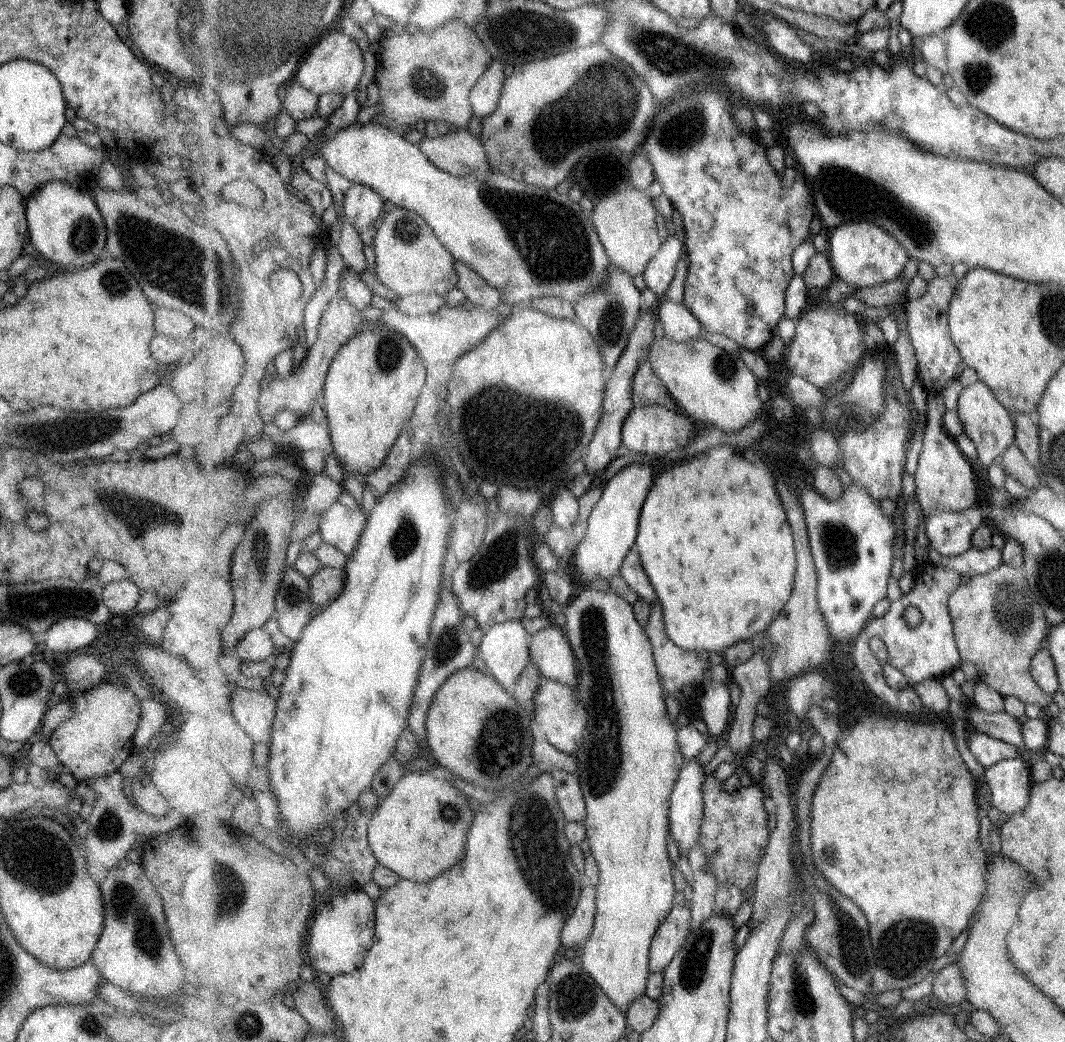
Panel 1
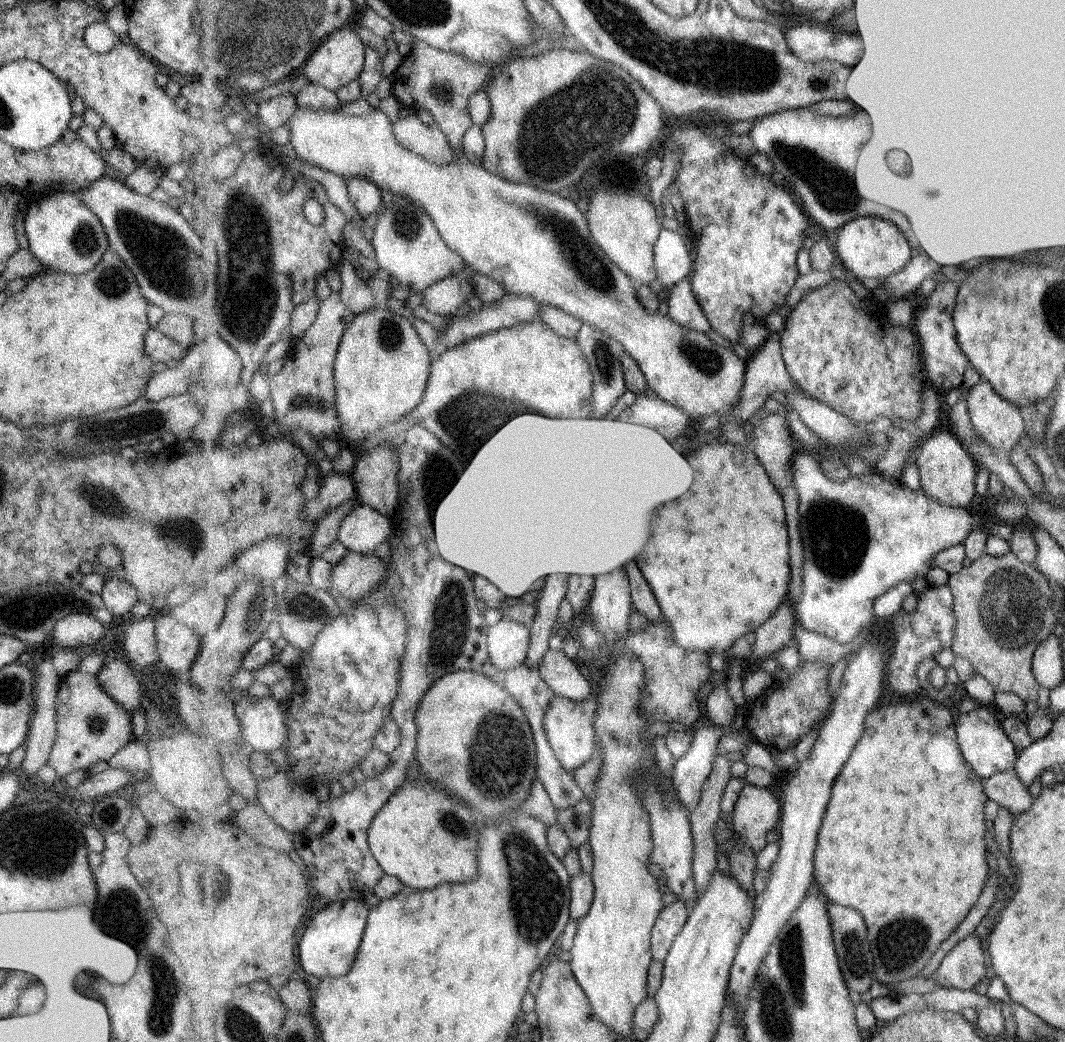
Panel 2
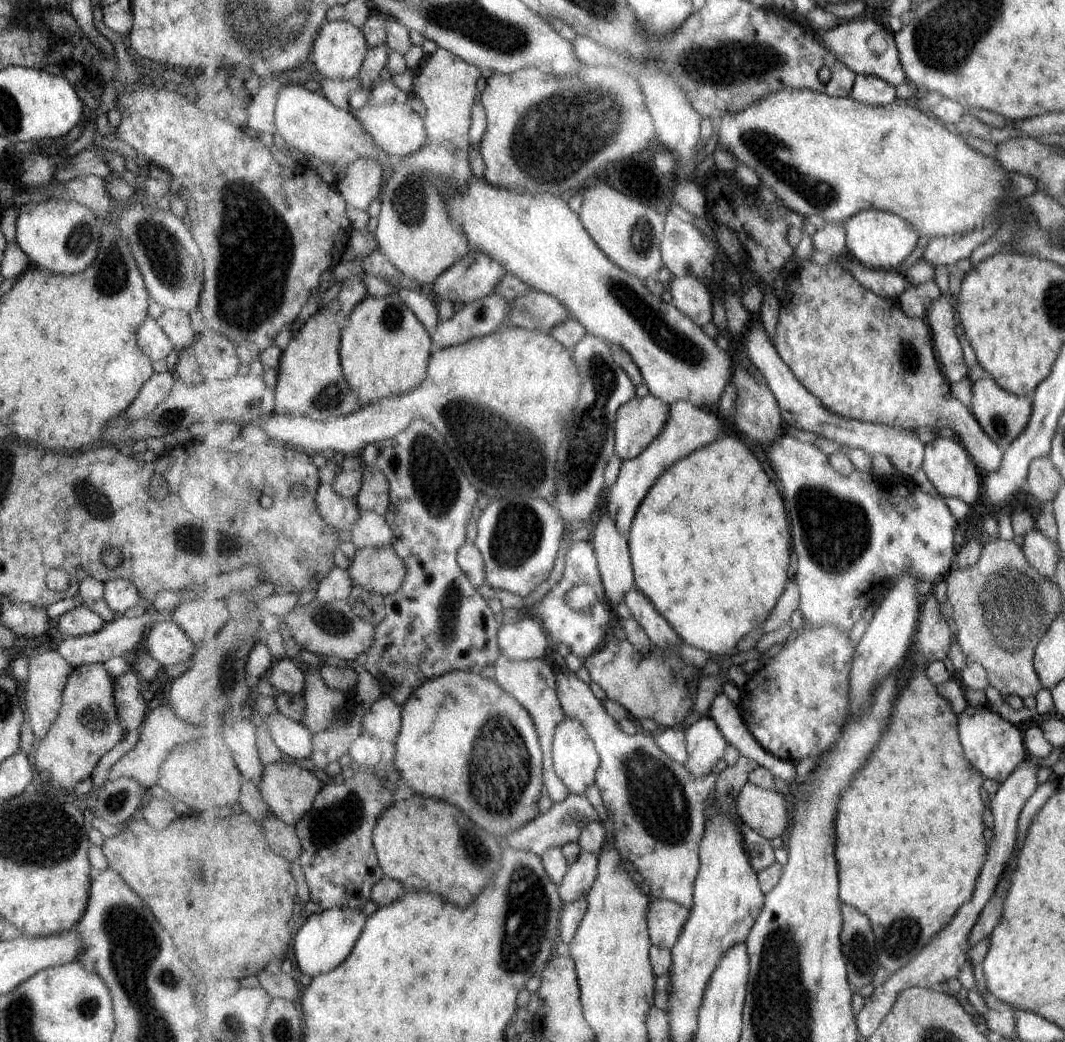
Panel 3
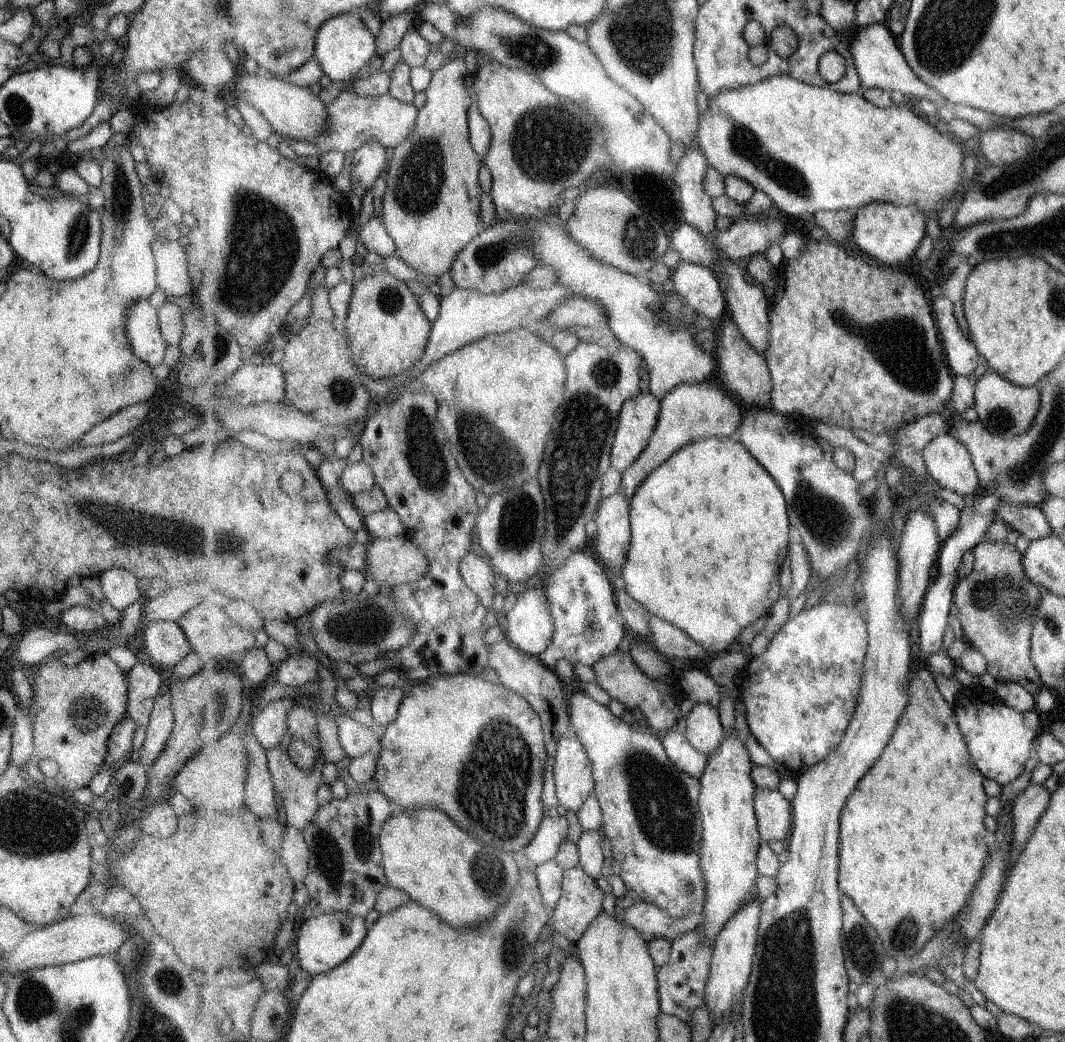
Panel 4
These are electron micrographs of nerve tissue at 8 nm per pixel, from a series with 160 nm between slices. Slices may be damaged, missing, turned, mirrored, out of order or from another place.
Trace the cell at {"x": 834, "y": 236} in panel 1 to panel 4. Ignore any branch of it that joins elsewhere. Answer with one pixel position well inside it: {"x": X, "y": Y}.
{"x": 890, "y": 235}

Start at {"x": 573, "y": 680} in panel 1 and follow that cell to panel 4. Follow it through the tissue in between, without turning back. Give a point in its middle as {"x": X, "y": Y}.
{"x": 651, "y": 809}

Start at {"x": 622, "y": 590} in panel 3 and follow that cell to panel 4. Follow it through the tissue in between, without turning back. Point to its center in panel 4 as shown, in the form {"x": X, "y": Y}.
{"x": 614, "y": 530}

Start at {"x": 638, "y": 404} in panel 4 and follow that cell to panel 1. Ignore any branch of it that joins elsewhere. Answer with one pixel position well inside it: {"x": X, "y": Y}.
{"x": 653, "y": 431}

